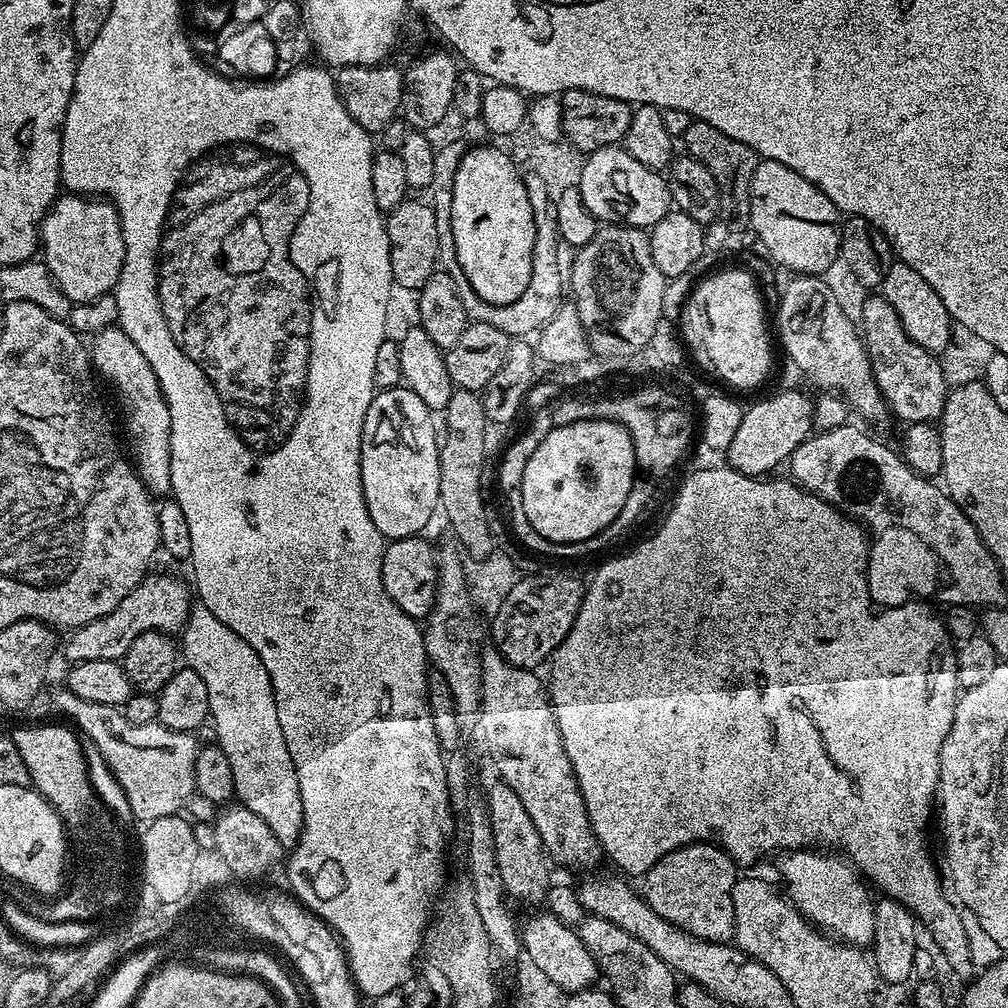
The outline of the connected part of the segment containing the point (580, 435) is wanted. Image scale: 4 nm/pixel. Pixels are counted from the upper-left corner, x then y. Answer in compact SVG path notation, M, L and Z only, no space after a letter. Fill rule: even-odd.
M582 420L576 421L570 425L563 425L560 428L552 428L550 434L546 434L546 438L542 438L542 442L538 446L538 450L534 450L534 454L530 454L530 462L526 462L526 466L522 470L518 481L518 487L522 494L522 510L526 510L526 518L530 522L530 526L536 532L537 537L548 544L577 544L591 536L599 536L604 529L612 525L618 518L618 514L622 510L622 506L626 502L626 498L630 494L632 484L638 479L638 471L635 460L634 442L627 429L616 420Z

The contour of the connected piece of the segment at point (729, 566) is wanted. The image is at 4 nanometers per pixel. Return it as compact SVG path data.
M727 466L700 468L697 472L690 473L685 478L684 485L677 490L676 501L673 502L672 509L669 510L668 517L664 520L664 525L649 540L642 541L637 548L630 549L625 556L616 556L613 560L606 561L593 574L592 581L587 581L581 598L581 609L578 610L574 624L570 628L570 632L566 634L565 640L558 645L550 657L552 669L549 670L548 676L546 675L548 698L552 702L554 718L558 722L558 730L562 734L562 746L566 750L566 758L570 758L572 772L582 790L582 798L586 802L586 814L590 818L590 826L600 843L601 853L607 859L609 856L621 868L619 871L625 877L636 876L636 878L640 878L650 870L650 866L654 866L654 862L658 862L666 854L687 844L717 844L740 866L752 864L755 860L760 860L763 856L768 856L771 852L776 851L776 853L784 854L789 850L835 850L847 857L852 867L873 889L881 888L884 891L881 893L887 899L896 900L902 906L909 908L925 929L955 921L958 916L957 905L950 899L945 881L942 879L941 869L940 872L936 869L936 864L932 861L932 852L928 849L928 819L934 816L934 805L938 800L942 742L946 742L946 734L950 734L950 726L954 722L954 714L956 713L956 701L962 691L956 673L954 640L949 636L943 619L938 614L936 617L935 610L928 605L928 602L909 602L898 605L896 608L877 611L877 616L872 616L874 605L867 592L870 540L869 537L864 537L865 529L857 521L845 516L835 504L828 504L812 492L801 488L791 479L772 479L776 478L744 476Z

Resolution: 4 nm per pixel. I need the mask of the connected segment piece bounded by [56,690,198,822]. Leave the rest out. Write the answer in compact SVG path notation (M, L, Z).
M67 690L57 694L56 704L85 737L88 735L92 739L93 746L108 763L113 778L120 783L129 810L138 819L151 822L177 815L192 799L196 790L194 766L198 751L197 737L193 733L175 732L159 722L135 725L127 720L119 707L86 702Z

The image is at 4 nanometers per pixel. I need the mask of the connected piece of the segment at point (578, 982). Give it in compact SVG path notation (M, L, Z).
M544 910L541 916L532 916L523 922L519 929L519 938L523 955L533 964L535 971L550 978L554 986L564 994L575 994L591 989L598 980L598 965L596 957L582 946L575 927L562 923L550 911Z

